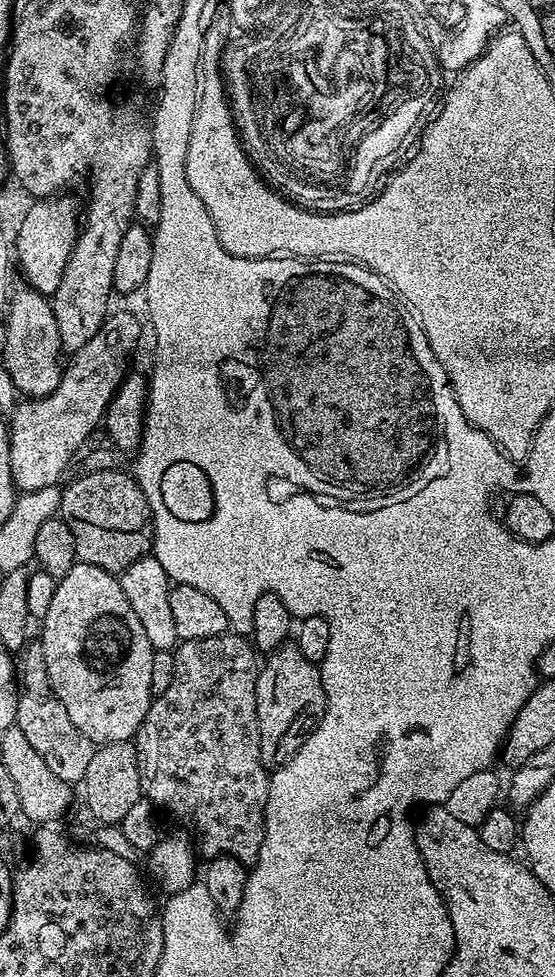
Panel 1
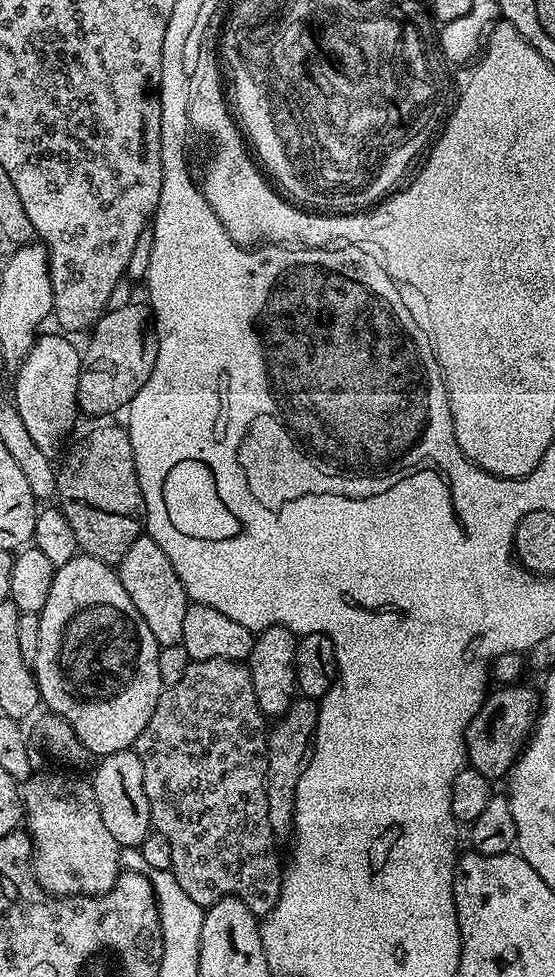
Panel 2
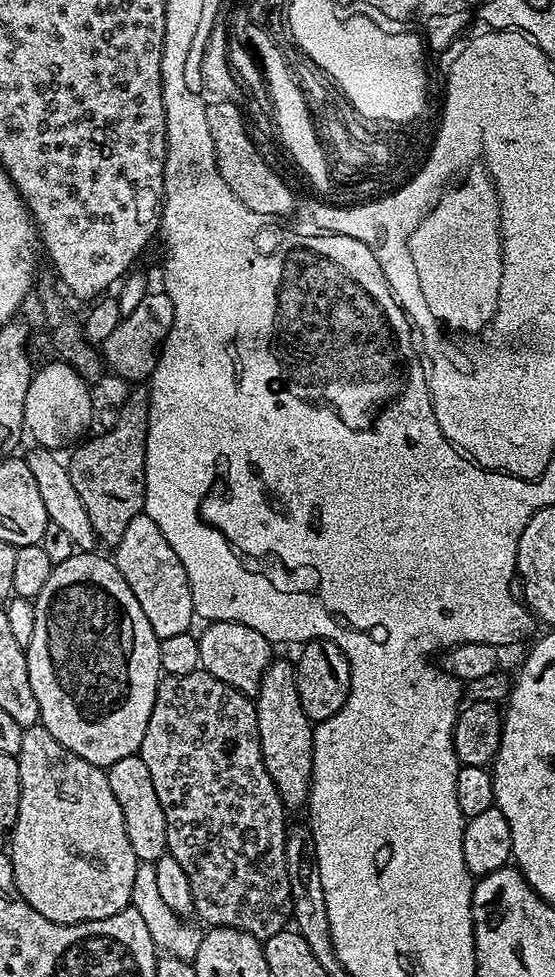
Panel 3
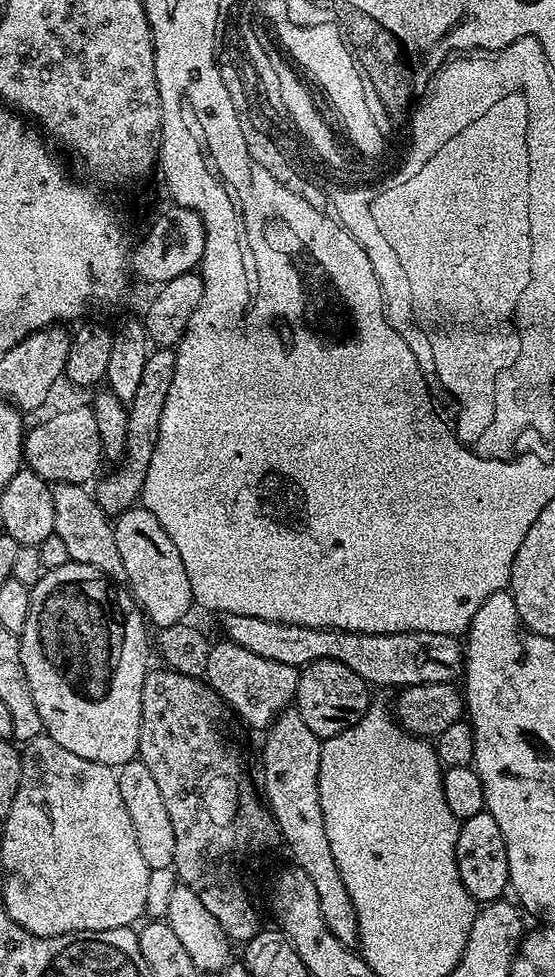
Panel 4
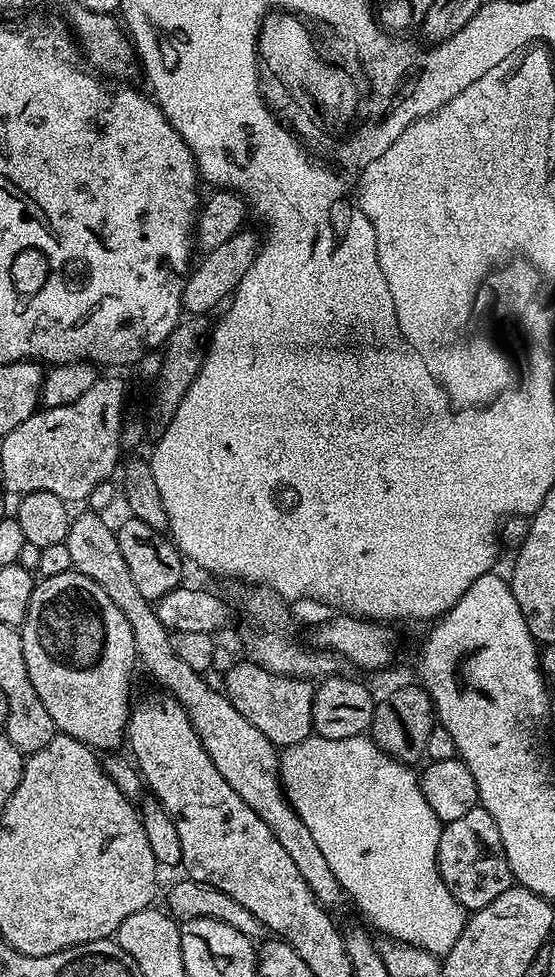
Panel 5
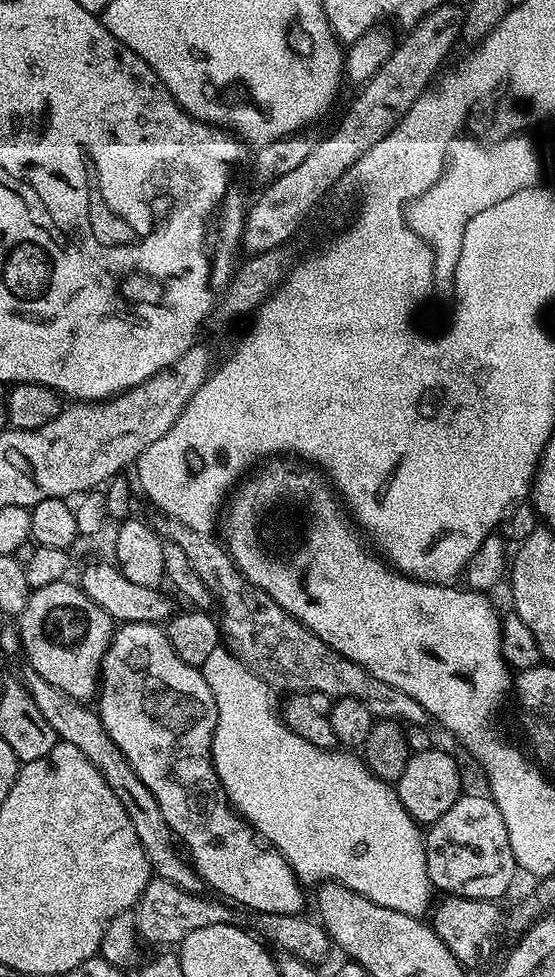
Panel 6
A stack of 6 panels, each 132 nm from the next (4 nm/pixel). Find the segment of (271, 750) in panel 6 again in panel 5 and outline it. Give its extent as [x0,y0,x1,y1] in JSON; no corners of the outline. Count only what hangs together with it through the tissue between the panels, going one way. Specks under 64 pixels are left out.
[279,734,466,958]

